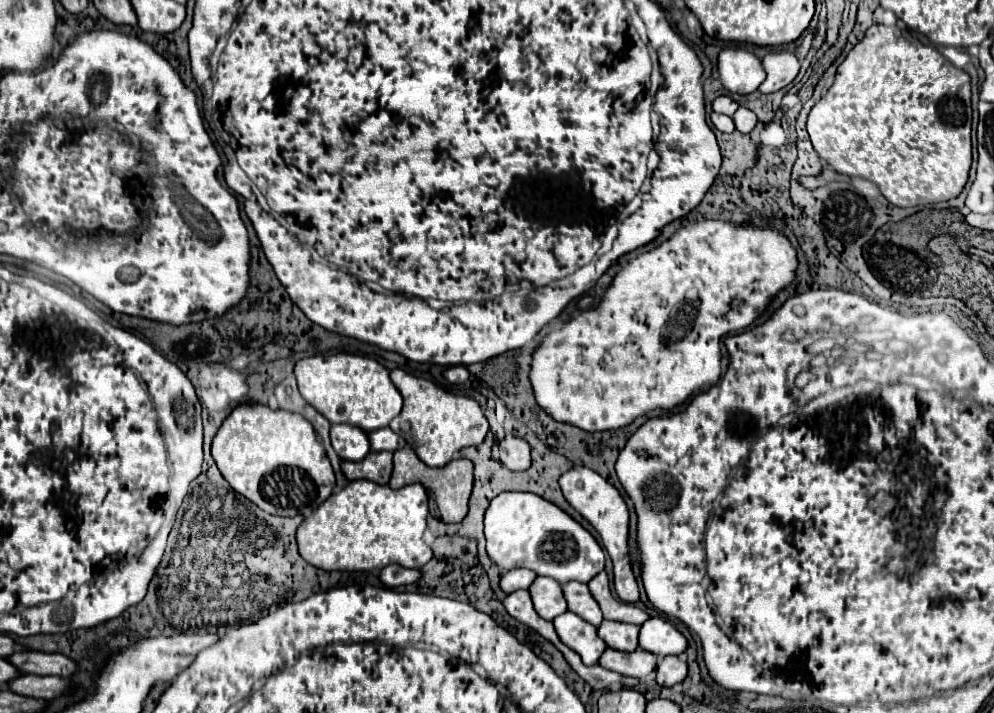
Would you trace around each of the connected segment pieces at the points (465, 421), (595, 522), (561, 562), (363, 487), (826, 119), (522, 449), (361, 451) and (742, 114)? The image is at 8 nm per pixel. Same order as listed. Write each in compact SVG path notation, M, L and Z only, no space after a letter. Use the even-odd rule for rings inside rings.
M401 368L392 370L390 378L400 390L404 403L401 413L389 426L404 436L424 464L440 468L448 464L462 448L477 446L484 441L489 423L476 400L444 390L436 383L412 376Z
M584 466L572 468L566 474L562 474L560 488L562 488L564 498L572 504L572 508L578 510L600 534L602 546L606 548L606 552L610 554L612 564L614 564L614 590L616 590L618 598L624 602L636 602L638 600L638 582L634 578L632 564L628 558L628 520L630 520L630 514L628 514L628 506L626 506L624 498L600 474L596 474L590 468L584 468Z
M502 492L498 494L484 518L486 552L502 568L530 568L538 576L550 576L560 584L570 580L590 582L604 570L604 550L594 536L584 530L562 508L532 492Z
M354 480L320 504L296 530L298 552L322 570L382 570L386 564L420 568L432 558L424 542L428 494L422 484L392 490L370 480Z
M874 24L868 28L866 36L850 50L846 60L838 66L836 80L826 92L826 96L820 98L818 104L808 114L808 134L810 140L820 154L836 172L852 176L852 178L866 178L874 184L878 184L880 192L884 198L888 198L896 206L926 206L926 204L936 204L936 202L946 202L950 198L956 198L970 174L970 164L972 164L972 142L970 142L970 124L972 124L972 106L970 106L970 76L952 66L934 46L922 44L918 38L914 38L908 30L902 30L898 26L884 26L884 24Z
M506 434L500 442L500 462L510 470L530 468L530 446L524 438Z
M334 424L330 428L330 440L342 460L362 460L370 452L368 434L350 424Z
M740 106L732 118L734 118L734 124L736 124L736 128L738 128L740 132L752 132L754 126L756 126L756 122L758 122L756 114L750 112L750 110L744 108L744 106Z

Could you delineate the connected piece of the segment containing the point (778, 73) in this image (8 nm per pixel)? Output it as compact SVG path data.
M770 52L762 58L762 66L766 70L766 80L758 86L762 94L770 94L788 86L800 70L798 58L790 52Z

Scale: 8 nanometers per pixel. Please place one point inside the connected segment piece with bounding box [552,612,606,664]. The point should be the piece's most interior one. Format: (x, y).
(576, 633)

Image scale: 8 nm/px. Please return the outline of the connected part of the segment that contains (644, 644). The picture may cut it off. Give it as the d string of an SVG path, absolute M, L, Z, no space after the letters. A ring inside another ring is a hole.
M648 618L640 626L638 646L656 656L682 654L686 650L686 638L670 622L662 618Z

